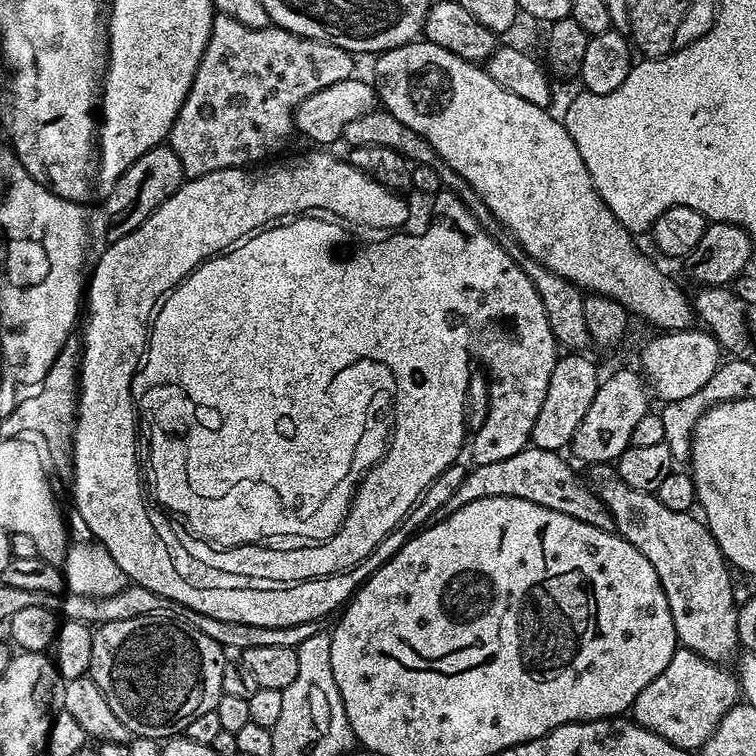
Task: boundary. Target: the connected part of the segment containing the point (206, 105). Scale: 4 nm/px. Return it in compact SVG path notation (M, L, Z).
M223 14L213 15L212 18L212 37L208 40L208 46L204 51L204 57L200 60L200 66L196 71L196 78L192 83L192 90L178 118L174 122L172 132L168 135L167 143L178 154L178 162L182 162L182 170L185 177L195 178L206 176L211 172L224 171L227 168L244 168L245 166L256 166L261 162L267 161L271 152L276 152L291 136L294 136L294 113L296 108L304 99L308 99L320 90L326 90L328 86L334 86L343 80L353 79L352 72L353 53L342 50L333 44L327 44L321 40L306 40L303 36L295 36L292 32L287 32L275 26L266 28L247 28L234 18Z

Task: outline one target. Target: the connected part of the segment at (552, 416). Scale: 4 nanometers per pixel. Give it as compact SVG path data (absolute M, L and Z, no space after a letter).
M564 354L557 359L550 374L550 382L546 386L542 410L538 410L536 420L532 423L531 443L535 447L560 452L571 445L575 431L585 418L602 381L601 374L596 373L595 362L584 355L588 354Z

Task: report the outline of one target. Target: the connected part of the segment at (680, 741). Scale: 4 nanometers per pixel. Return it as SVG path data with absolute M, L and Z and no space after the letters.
M677 647L666 670L638 694L630 709L631 719L674 746L689 750L703 748L722 718L731 708L737 707L742 696L737 677L722 668L725 667L702 658L689 648Z

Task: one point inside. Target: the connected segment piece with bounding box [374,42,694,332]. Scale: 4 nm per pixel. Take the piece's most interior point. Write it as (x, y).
(521, 161)

